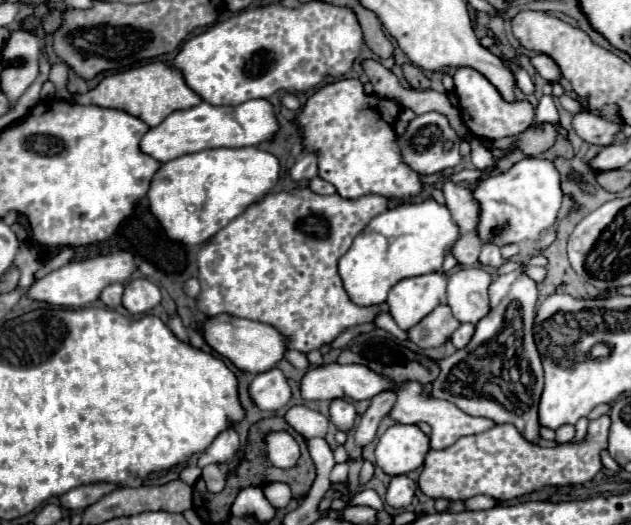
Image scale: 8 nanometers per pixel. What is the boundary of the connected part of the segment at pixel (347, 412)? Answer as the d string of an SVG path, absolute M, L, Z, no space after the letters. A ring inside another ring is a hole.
M337 398L337 400L333 400L331 406L329 406L329 418L331 418L331 422L333 422L339 430L343 430L343 432L347 432L347 430L353 426L355 414L357 414L357 410L355 410L355 404L353 404L351 400Z

